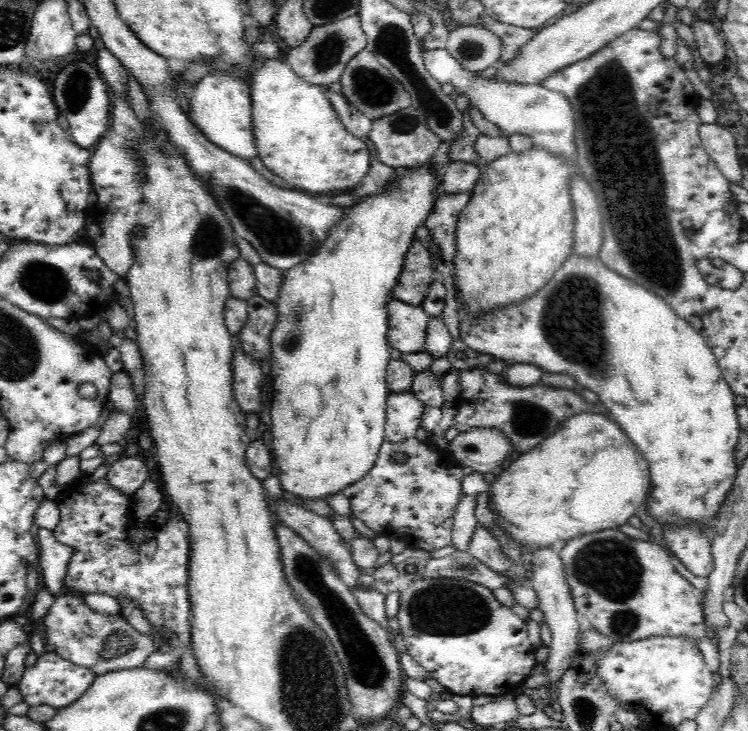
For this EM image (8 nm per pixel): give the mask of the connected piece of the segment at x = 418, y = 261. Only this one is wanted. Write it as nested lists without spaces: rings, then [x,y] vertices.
[[[415,239],[405,254],[403,267],[396,286],[393,286],[391,297],[411,305],[421,305],[436,277],[435,260],[431,252],[422,245],[420,240]]]

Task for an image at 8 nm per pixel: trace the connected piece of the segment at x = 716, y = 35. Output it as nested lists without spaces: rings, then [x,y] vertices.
[[[698,15],[691,22],[691,29],[695,34],[695,44],[706,63],[714,64],[726,59],[726,38],[710,21],[702,21]]]

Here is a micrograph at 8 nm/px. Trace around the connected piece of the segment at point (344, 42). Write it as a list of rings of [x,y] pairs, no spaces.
[[[356,13],[328,24],[315,26],[300,46],[289,50],[286,63],[296,76],[300,75],[304,81],[326,86],[338,82],[348,62],[364,49],[366,49],[366,33],[362,29],[360,15]]]

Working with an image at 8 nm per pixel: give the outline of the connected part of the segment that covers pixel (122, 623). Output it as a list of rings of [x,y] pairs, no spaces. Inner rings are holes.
[[[66,591],[55,596],[54,605],[43,620],[42,634],[45,643],[50,642],[53,645],[52,651],[55,654],[78,666],[85,666],[97,675],[115,670],[141,667],[146,658],[156,652],[158,647],[158,644],[149,634],[140,634],[126,621],[122,614],[105,616],[95,613],[87,606],[84,598]],[[116,632],[130,637],[134,646],[128,650],[128,654],[124,654],[120,658],[103,660],[101,653],[105,650],[105,643],[111,634],[116,634]]]

